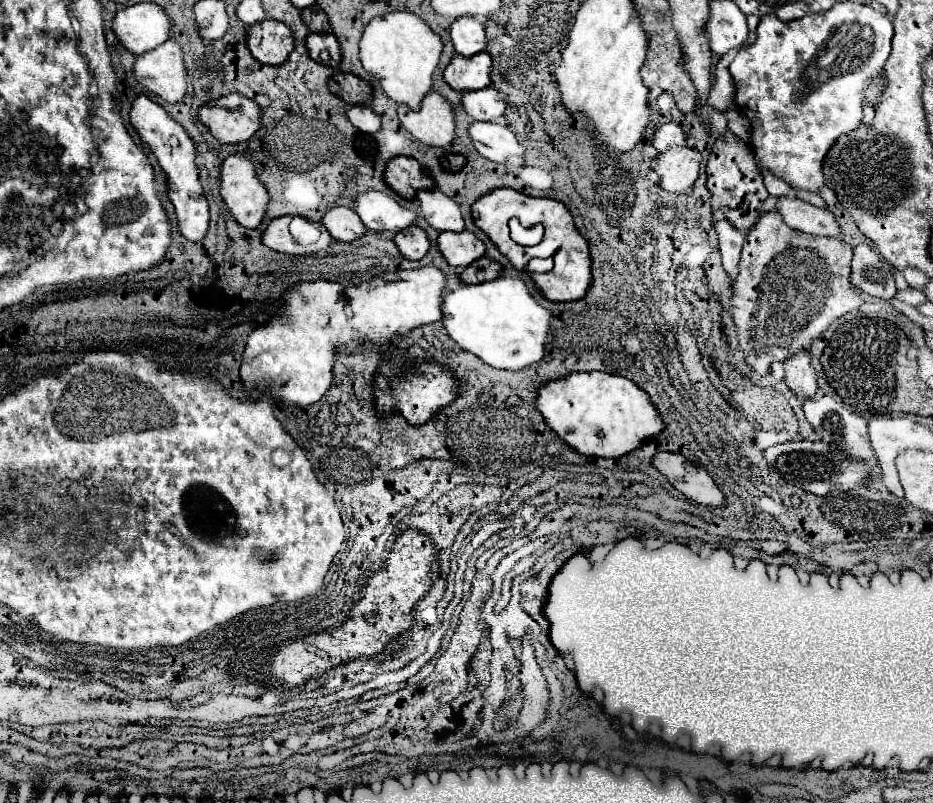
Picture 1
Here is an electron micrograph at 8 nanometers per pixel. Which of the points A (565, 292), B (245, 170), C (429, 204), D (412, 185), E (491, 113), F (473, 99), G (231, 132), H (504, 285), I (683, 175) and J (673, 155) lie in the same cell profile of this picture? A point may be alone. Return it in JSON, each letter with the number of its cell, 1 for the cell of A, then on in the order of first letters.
{"A":1,"B":2,"C":3,"D":4,"E":5,"F":5,"G":6,"H":7,"I":8,"J":8}

